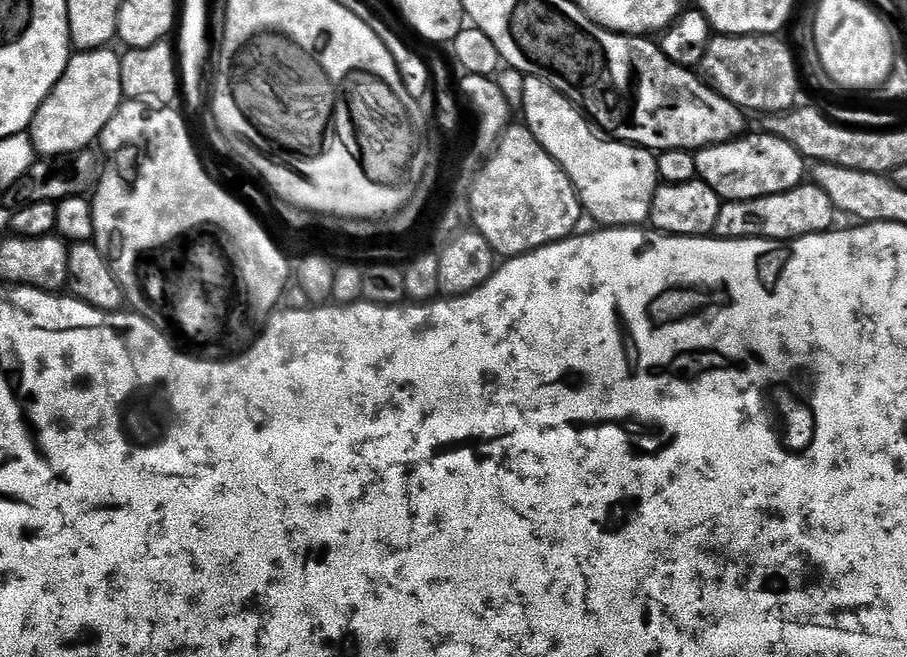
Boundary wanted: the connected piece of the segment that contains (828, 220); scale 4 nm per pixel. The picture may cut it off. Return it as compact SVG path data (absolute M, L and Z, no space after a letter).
M802 182L798 187L778 194L721 203L715 235L722 240L797 240L829 231L836 219L836 207L834 202L830 202L826 190L819 188L815 182Z

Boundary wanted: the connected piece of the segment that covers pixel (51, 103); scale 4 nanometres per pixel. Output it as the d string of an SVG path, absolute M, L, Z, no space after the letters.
M105 46L91 52L77 51L69 60L62 78L50 90L30 125L32 145L41 157L68 158L83 153L87 144L95 145L99 141L100 131L125 103L121 53L112 50Z

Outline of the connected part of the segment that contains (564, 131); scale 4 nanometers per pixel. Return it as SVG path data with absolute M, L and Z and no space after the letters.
M525 76L525 94L522 114L523 123L538 138L538 142L562 166L562 170L570 178L574 190L580 199L581 209L597 220L597 225L610 228L635 228L649 223L650 206L654 202L654 194L661 183L656 165L657 153L650 148L641 148L635 144L626 144L601 134L590 123L587 116L568 100L550 82L542 82L542 78Z

